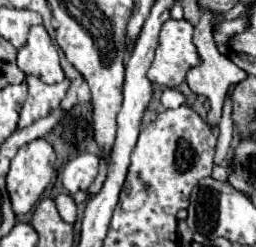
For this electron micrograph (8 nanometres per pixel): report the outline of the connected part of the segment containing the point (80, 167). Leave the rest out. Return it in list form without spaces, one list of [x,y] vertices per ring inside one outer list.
[[[81,153],[73,157],[63,169],[63,187],[73,195],[77,191],[87,191],[97,177],[99,157],[93,153]]]

